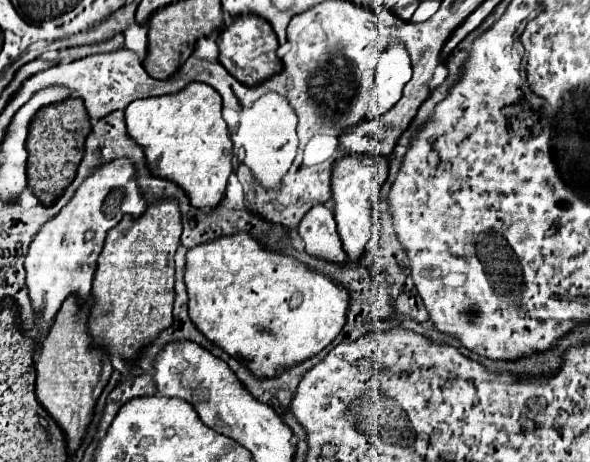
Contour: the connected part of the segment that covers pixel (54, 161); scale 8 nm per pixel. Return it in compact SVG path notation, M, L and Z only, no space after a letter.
M70 97L66 101L50 103L38 109L30 123L26 151L28 151L28 189L42 199L42 203L52 203L66 183L74 179L74 169L82 159L82 147L86 135L90 133L90 117L86 113L84 101L80 97Z

